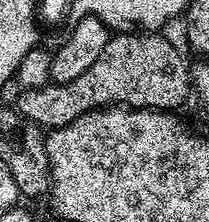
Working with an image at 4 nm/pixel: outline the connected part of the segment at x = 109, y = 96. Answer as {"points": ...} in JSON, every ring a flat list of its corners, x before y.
{"points":[[115,33,101,49,101,57,72,83,51,83,45,87,20,90,17,110,29,121,44,129,69,125,87,111,100,107,150,107,152,111,179,109,193,95,193,75,189,63,159,33]]}

